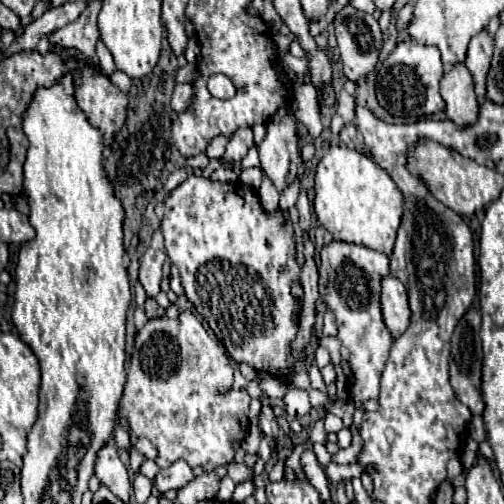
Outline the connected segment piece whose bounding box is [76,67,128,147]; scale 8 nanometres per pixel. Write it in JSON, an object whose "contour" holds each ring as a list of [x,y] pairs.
{"contour":[[[88,67],[88,71],[80,71],[80,79],[76,79],[76,103],[80,103],[80,111],[88,115],[88,123],[100,127],[104,145],[110,147],[126,119],[126,95],[112,85],[106,75]]]}

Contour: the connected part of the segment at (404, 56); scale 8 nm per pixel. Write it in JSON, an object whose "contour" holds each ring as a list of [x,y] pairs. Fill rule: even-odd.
{"contour":[[[402,41],[398,47],[390,53],[390,57],[384,61],[378,85],[376,85],[376,97],[378,103],[392,113],[394,117],[410,117],[410,119],[422,119],[426,115],[444,111],[444,99],[440,97],[438,83],[444,75],[440,51],[436,47],[428,47],[416,41]]]}

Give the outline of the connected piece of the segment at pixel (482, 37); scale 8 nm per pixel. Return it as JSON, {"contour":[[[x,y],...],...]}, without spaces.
{"contour":[[[486,29],[480,31],[468,45],[466,67],[474,79],[474,91],[476,91],[478,105],[482,105],[486,101],[484,87],[486,87],[486,75],[490,69],[490,61],[492,61],[492,47],[494,47],[494,41],[492,41],[492,37],[488,37]]]}

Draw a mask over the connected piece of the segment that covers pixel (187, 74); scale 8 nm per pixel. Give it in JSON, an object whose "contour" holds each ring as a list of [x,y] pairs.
{"contour":[[[184,65],[180,71],[178,71],[178,75],[176,75],[176,81],[178,83],[192,83],[194,81],[194,77],[196,77],[196,65]]]}

